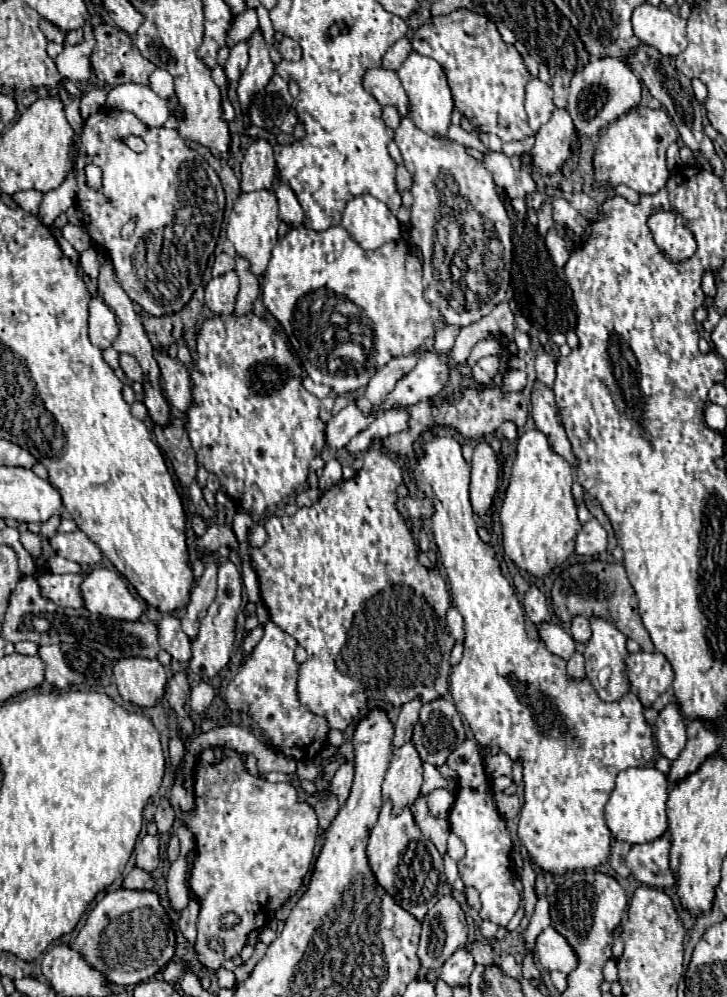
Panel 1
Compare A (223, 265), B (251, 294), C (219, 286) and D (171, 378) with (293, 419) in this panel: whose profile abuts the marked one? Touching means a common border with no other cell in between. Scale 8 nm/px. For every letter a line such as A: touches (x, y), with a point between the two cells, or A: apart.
A: apart
B: touches (241, 315)
C: touches (221, 315)
D: touches (191, 391)

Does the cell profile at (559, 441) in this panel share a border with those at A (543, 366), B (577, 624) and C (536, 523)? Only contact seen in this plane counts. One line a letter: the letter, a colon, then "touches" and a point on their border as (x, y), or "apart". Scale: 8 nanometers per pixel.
A: touches (544, 383)
B: apart
C: touches (552, 447)

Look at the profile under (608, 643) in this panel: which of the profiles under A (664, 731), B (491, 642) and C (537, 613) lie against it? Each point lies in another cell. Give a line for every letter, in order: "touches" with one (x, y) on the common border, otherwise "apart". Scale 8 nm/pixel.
A: apart
B: touches (600, 697)
C: apart

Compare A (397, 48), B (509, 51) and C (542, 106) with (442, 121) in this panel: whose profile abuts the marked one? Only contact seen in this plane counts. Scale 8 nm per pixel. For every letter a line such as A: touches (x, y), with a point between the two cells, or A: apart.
A: touches (404, 60)
B: touches (442, 70)
C: apart

